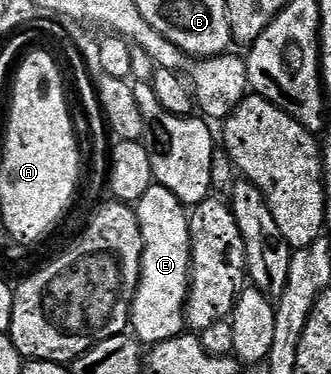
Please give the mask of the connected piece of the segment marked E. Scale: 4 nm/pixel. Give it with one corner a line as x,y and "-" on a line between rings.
153,183
134,205
138,215
138,223
142,231
142,271
140,286
136,289
136,299
132,304
131,332
141,346
151,347
158,343
166,343
166,339
179,337
186,329
186,306
188,303
188,286
192,280
192,232
188,226
189,210
166,187

